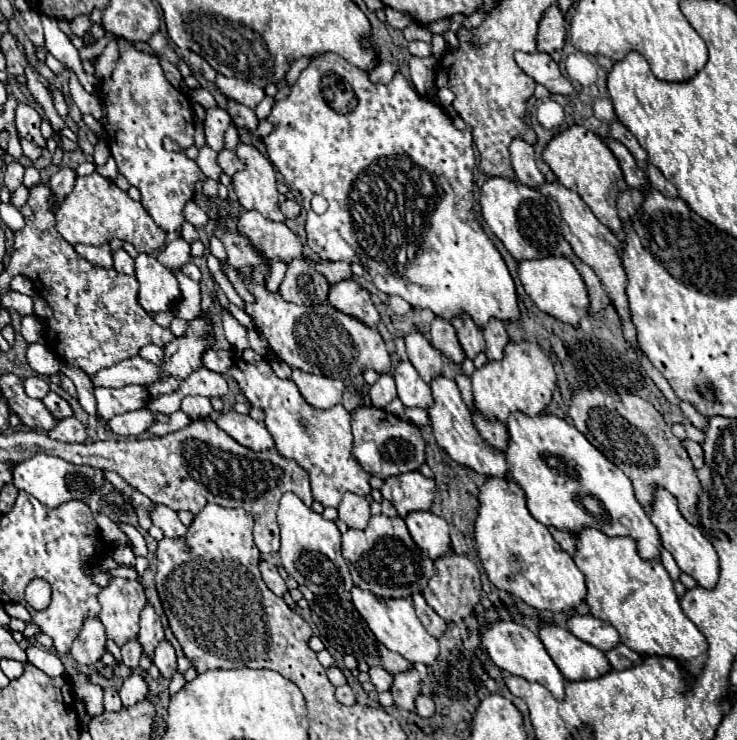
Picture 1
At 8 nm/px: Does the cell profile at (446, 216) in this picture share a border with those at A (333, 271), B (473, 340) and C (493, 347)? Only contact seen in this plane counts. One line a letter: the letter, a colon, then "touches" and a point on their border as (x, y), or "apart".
A: touches (336, 260)
B: touches (470, 317)
C: touches (492, 318)

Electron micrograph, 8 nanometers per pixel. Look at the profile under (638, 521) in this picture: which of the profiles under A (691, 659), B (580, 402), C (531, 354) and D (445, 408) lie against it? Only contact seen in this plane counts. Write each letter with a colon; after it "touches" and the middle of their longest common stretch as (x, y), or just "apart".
A: touches (619, 535)
B: touches (610, 461)
C: touches (523, 413)
D: touches (506, 463)

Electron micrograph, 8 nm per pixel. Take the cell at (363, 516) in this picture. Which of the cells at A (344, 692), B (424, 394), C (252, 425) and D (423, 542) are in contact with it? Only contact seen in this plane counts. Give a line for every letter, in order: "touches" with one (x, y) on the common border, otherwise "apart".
A: apart
B: apart
C: apart
D: apart

